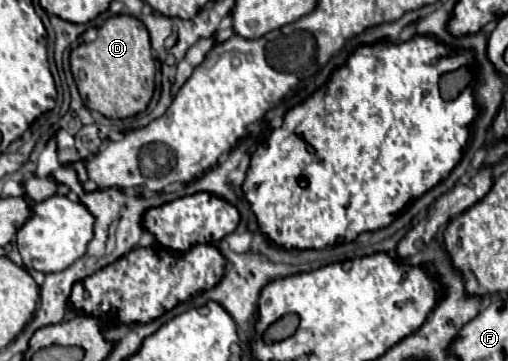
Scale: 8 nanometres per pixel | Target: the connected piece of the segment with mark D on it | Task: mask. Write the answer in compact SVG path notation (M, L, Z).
M110 16L98 30L98 38L90 44L80 44L70 54L72 74L76 78L80 96L90 110L100 112L106 118L128 118L142 112L154 94L154 58L150 48L150 34L146 26L134 16Z

